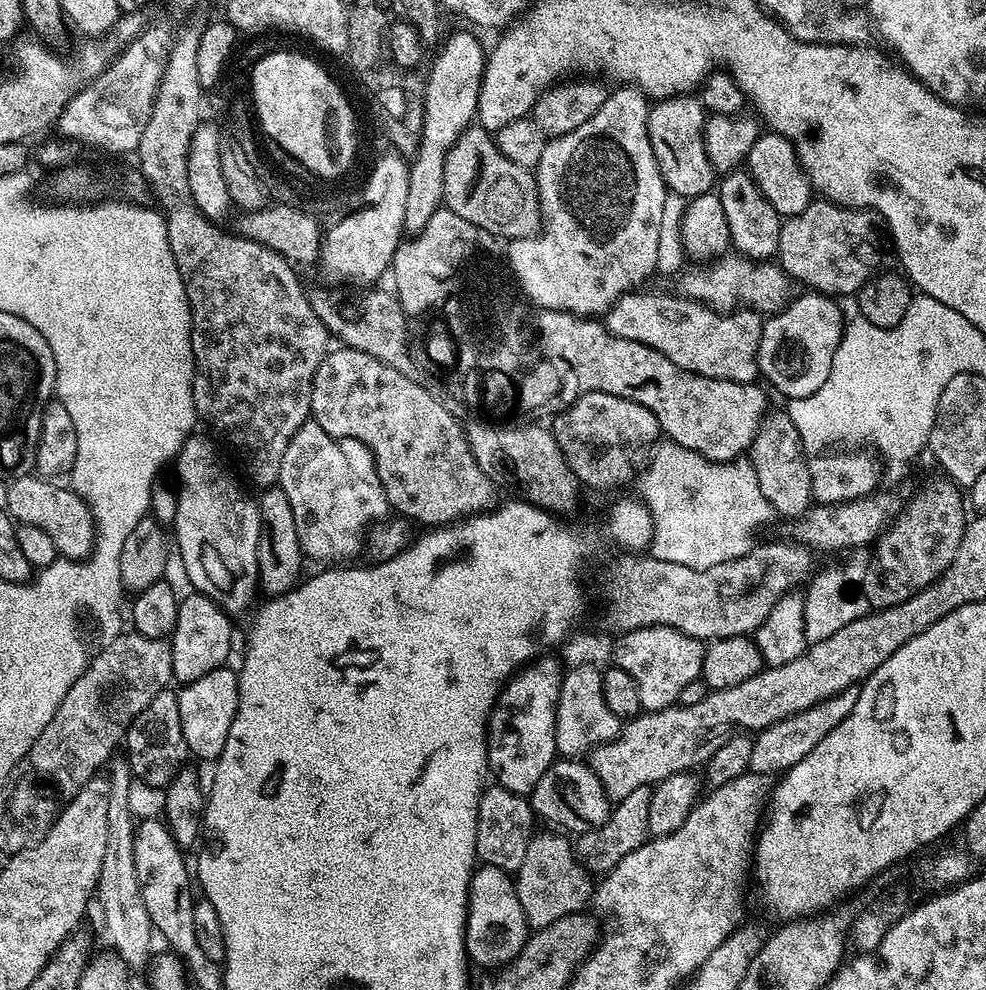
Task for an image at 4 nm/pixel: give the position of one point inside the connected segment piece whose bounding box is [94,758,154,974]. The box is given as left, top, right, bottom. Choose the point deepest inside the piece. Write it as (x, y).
(127, 926)

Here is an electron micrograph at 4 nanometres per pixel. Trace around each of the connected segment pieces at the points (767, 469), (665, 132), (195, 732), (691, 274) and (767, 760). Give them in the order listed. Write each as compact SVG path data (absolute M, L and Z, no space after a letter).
M769 411L756 432L750 449L750 463L758 478L758 486L762 486L762 494L766 494L766 502L770 502L777 517L803 516L813 507L808 461L809 457L804 453L798 430L788 417L787 411Z
M692 94L667 96L665 100L655 101L648 109L646 128L650 134L650 146L654 150L664 186L673 197L701 196L713 191L717 183L718 174L712 169L704 145L705 119L704 105Z
M225 666L210 670L210 674L202 674L194 682L183 685L178 692L178 714L182 718L182 738L186 738L186 746L193 757L215 762L222 754L222 746L226 746L226 734L230 734L230 726L234 722L234 714L238 710L240 697L240 678L231 667Z
M730 252L709 261L706 266L685 269L682 278L681 295L685 299L706 304L718 313L744 309L759 312L761 315L773 315L788 305L793 292L791 279L782 268L771 261L752 260L746 256Z
M855 684L838 694L834 694L829 700L818 702L810 706L810 710L802 710L782 722L778 722L769 728L763 728L762 731L755 733L750 750L750 769L753 772L763 776L772 776L773 774L783 774L788 769L802 762L834 726L838 726L848 717L850 710L854 710L854 702L858 702L860 685Z

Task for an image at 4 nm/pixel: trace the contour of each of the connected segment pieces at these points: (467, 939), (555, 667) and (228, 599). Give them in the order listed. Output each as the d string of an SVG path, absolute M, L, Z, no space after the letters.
M480 864L472 873L468 887L468 921L464 927L464 950L473 965L499 970L522 950L530 927L518 900L516 885L509 873L489 864Z
M544 654L535 662L529 663L527 666L520 669L511 680L505 684L500 697L496 700L496 706L492 709L492 716L488 719L488 767L491 775L496 775L495 783L501 788L510 790L511 792L519 792L521 794L528 794L535 784L544 774L546 774L553 761L557 759L558 753L556 751L556 707L558 706L558 694L560 693L560 684L564 681L564 672L560 664L556 660L551 660L551 655Z
M193 434L174 461L180 471L180 505L175 531L180 531L180 560L195 591L209 596L229 614L244 612L258 596L256 543L260 541L260 506L220 465L220 452L212 440Z

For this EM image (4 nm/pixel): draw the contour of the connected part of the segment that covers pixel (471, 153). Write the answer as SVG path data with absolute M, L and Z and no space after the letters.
M480 125L470 126L459 136L456 144L447 152L443 170L443 205L460 218L478 226L485 235L500 236L505 240L524 239L539 233L542 228L540 199L536 193L536 177L533 169L518 166L497 150L493 135Z

